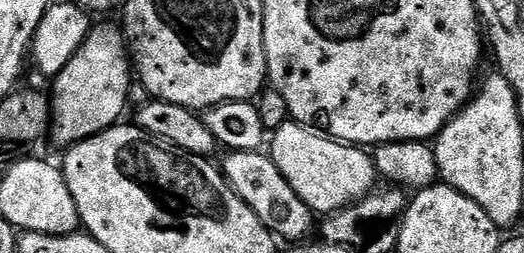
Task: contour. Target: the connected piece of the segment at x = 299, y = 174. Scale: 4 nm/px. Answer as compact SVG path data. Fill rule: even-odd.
M287 120L269 135L268 156L276 168L280 168L284 180L292 184L292 192L296 192L296 196L318 216L329 216L354 205L371 193L375 189L374 182L379 181L374 159L365 149L337 141L293 120Z

